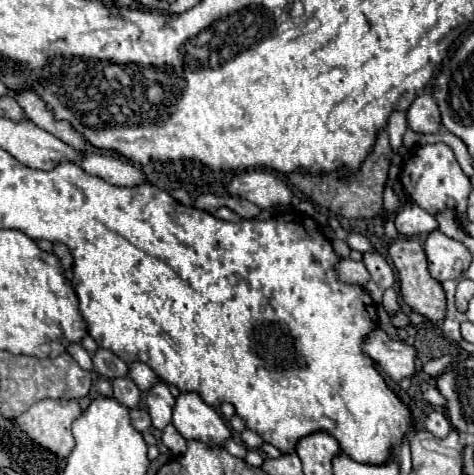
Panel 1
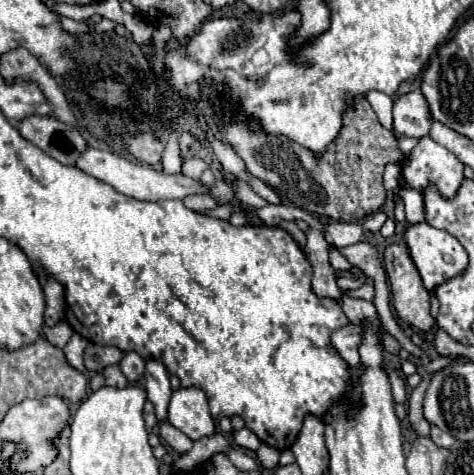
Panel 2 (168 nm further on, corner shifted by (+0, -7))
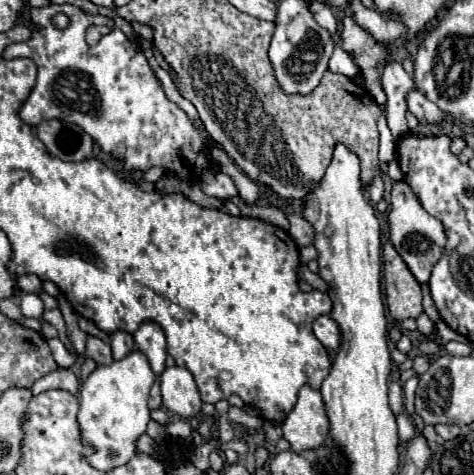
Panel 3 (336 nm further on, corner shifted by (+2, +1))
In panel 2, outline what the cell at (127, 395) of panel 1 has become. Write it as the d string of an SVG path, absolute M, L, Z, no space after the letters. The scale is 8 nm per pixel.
M105 366L103 368L103 376L105 376L105 384L107 386L119 386L123 388L123 384L127 384L127 378L123 376L123 372L119 370L119 366Z

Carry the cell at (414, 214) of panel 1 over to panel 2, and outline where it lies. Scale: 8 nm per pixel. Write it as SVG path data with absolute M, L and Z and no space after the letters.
M401 188L399 196L405 202L405 212L407 212L407 222L415 224L415 222L423 222L425 220L425 212L423 212L423 196L419 190L413 188Z

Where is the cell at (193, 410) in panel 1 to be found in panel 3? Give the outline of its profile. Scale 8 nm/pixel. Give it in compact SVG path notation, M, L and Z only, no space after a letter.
M179 366L165 368L165 372L159 376L159 382L161 382L163 406L169 412L185 420L191 420L201 412L203 402L197 392L193 374L187 368L179 368Z

